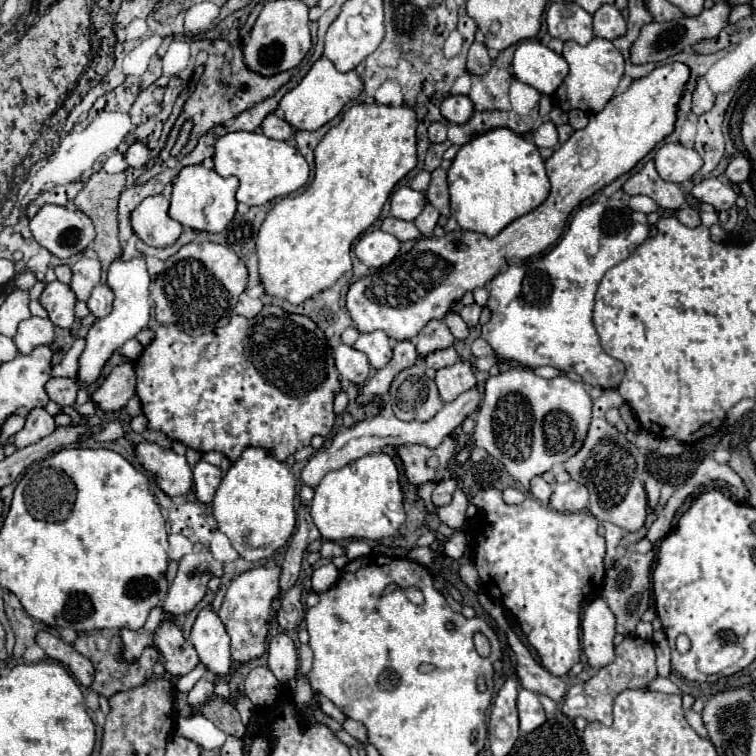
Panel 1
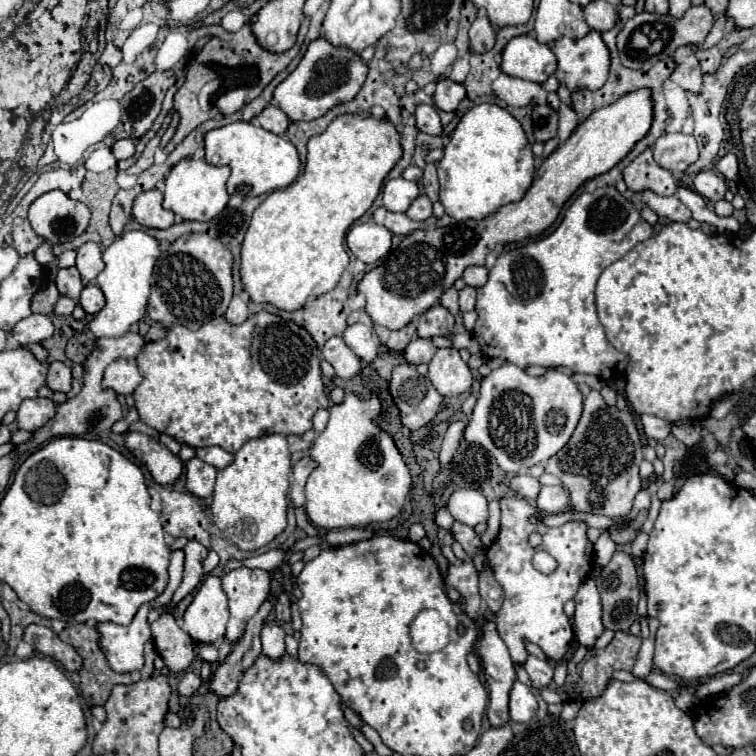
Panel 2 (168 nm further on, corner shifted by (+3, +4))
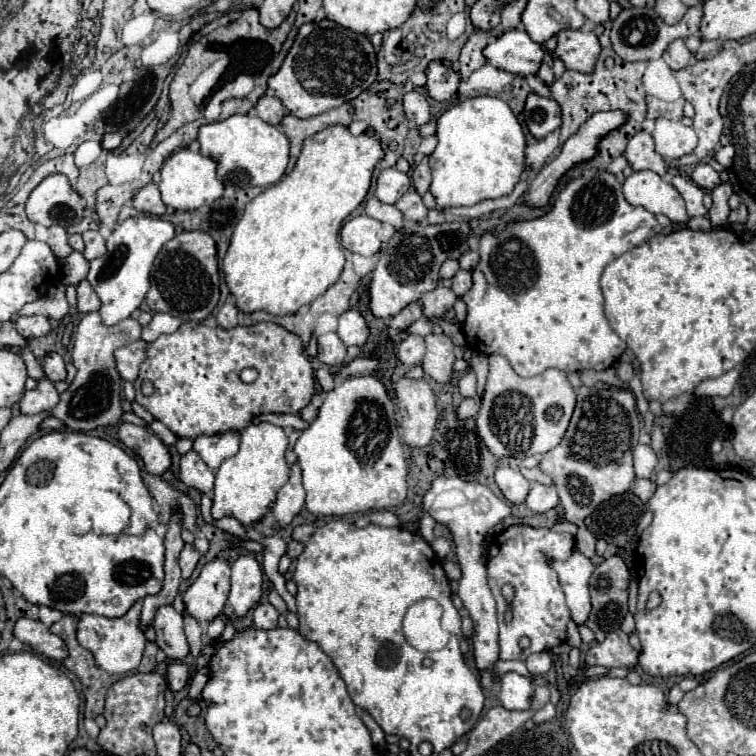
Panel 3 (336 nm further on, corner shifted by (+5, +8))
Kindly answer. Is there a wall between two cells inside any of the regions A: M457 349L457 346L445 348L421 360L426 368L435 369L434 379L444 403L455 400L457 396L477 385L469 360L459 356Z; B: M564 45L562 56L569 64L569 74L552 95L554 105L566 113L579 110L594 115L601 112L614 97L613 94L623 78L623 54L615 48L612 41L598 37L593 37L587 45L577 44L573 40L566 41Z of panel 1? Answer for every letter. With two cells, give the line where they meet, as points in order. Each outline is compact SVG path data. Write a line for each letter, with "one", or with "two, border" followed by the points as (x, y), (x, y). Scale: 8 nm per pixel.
A: two, border (464, 359), (449, 365), (435, 370)
B: one

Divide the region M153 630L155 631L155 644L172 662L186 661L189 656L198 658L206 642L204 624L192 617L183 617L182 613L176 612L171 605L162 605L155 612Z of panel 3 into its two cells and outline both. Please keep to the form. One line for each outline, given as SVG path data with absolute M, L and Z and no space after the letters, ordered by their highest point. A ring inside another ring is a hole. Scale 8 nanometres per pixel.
M162 605L155 612L153 630L155 644L173 661L186 661L190 647L184 632L185 617L171 605Z
M185 617L184 632L190 647L189 656L198 658L206 642L204 624L197 622L192 617Z

